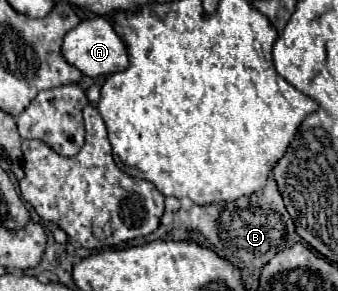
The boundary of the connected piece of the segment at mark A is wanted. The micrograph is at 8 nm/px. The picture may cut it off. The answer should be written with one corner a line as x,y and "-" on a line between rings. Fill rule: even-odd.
103,17
85,19
77,27
73,27
65,35
61,51
63,51
63,57
67,59
67,63
71,63
73,67
77,67
87,77
113,75
117,71
123,71
127,67
127,63
129,63
125,43
117,37
117,33
113,31
111,23
107,19
103,19

